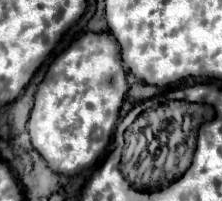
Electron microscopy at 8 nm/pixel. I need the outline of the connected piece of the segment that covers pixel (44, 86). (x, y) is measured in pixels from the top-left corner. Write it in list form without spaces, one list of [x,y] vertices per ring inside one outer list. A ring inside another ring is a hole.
[[[108,32],[84,34],[50,64],[46,78],[38,86],[26,124],[32,146],[54,172],[66,176],[80,174],[107,152],[126,92],[126,72],[114,36]]]

